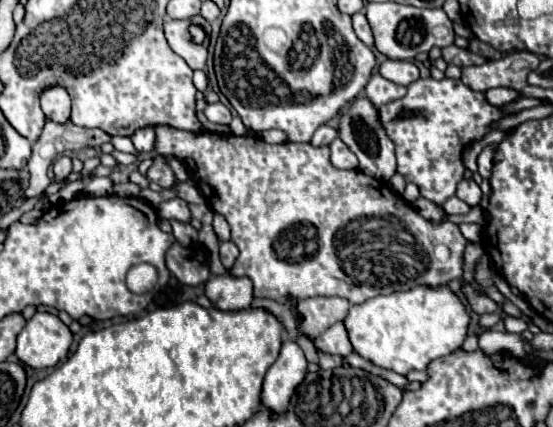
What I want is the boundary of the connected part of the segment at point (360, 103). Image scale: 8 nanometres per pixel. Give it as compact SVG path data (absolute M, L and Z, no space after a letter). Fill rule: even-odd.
M355 98L349 108L345 108L339 114L339 138L347 144L347 148L357 154L359 158L359 170L365 172L367 176L373 176L377 180L389 180L395 174L395 144L387 136L385 128L381 126L379 120L379 110L369 98Z

